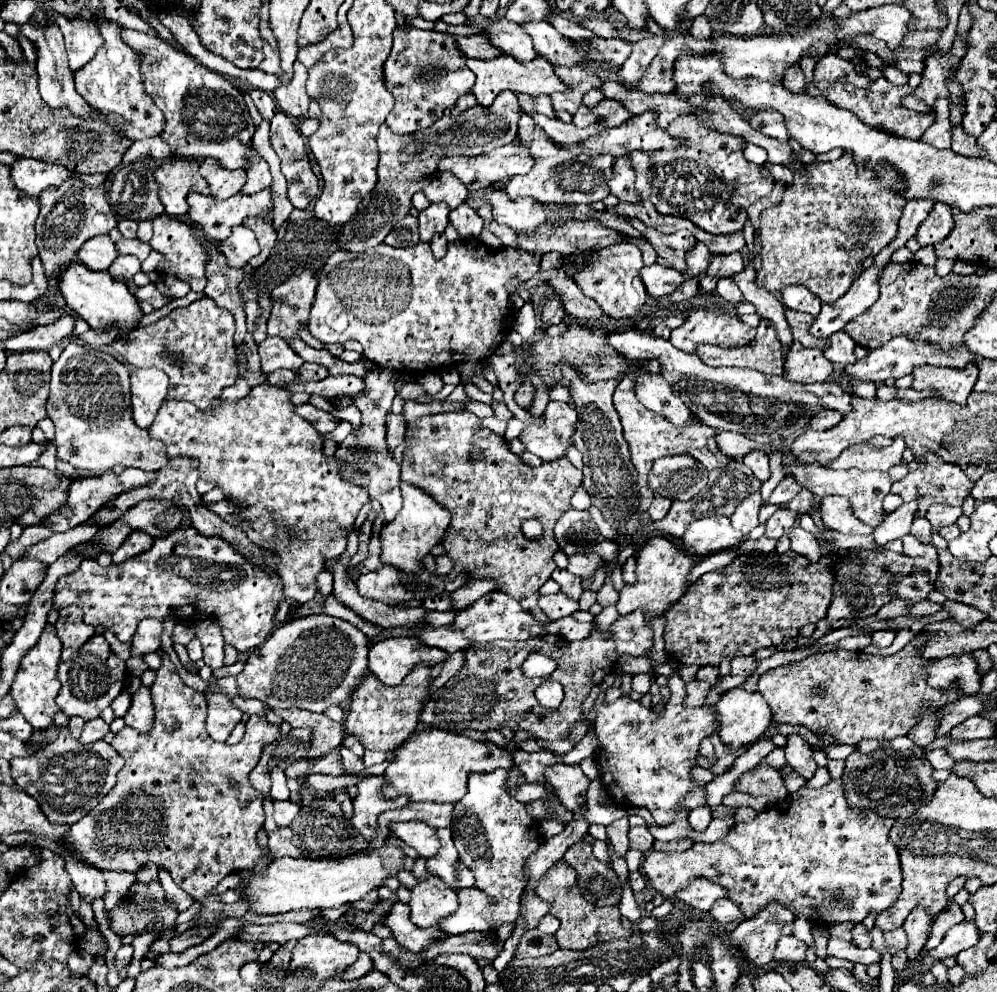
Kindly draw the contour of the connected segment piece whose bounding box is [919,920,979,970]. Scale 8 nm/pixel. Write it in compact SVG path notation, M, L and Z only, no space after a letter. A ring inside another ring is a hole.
M963 920L955 924L943 938L943 942L929 952L923 952L919 962L919 970L929 970L933 966L933 958L943 960L947 956L957 956L961 950L967 950L979 942L979 928L973 920Z

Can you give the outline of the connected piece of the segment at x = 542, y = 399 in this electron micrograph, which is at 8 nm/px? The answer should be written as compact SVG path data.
M529 374L529 378L533 382L536 390L534 402L529 410L530 414L534 417L542 416L549 400L548 388L543 384L541 378L537 374Z

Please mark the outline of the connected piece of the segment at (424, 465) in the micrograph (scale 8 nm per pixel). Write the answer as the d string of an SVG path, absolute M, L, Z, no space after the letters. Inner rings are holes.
M463 410L463 412L451 412L451 414L435 414L435 416L423 416L417 420L407 422L407 446L403 452L401 462L401 480L415 484L423 488L427 494L431 494L441 506L445 506L451 512L451 524L443 536L443 548L445 554L453 560L453 570L447 574L451 580L465 574L469 580L495 580L499 586L499 592L505 592L507 596L519 600L523 610L531 612L535 620L539 620L543 626L549 624L547 616L543 616L543 610L537 606L539 600L539 588L551 578L551 572L557 568L553 562L553 554L559 550L557 540L553 536L553 526L557 518L571 508L571 496L577 490L577 486L583 480L583 472L577 470L567 458L545 462L539 468L523 464L523 460L513 454L503 442L503 436L493 434L489 428L483 428L475 414ZM421 432L437 432L439 444L445 440L445 448L439 448L437 452L437 440L431 442L431 448L421 458ZM471 442L481 448L481 458L471 462ZM537 518L541 520L543 532L537 540L529 540L521 532L523 520Z

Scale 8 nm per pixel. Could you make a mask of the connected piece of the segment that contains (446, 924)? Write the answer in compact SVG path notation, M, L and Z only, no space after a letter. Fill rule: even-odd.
M461 888L457 896L459 896L459 908L451 916L447 916L447 920L439 920L439 928L447 934L489 930L491 924L481 916L483 908L491 904L489 896L477 888Z

